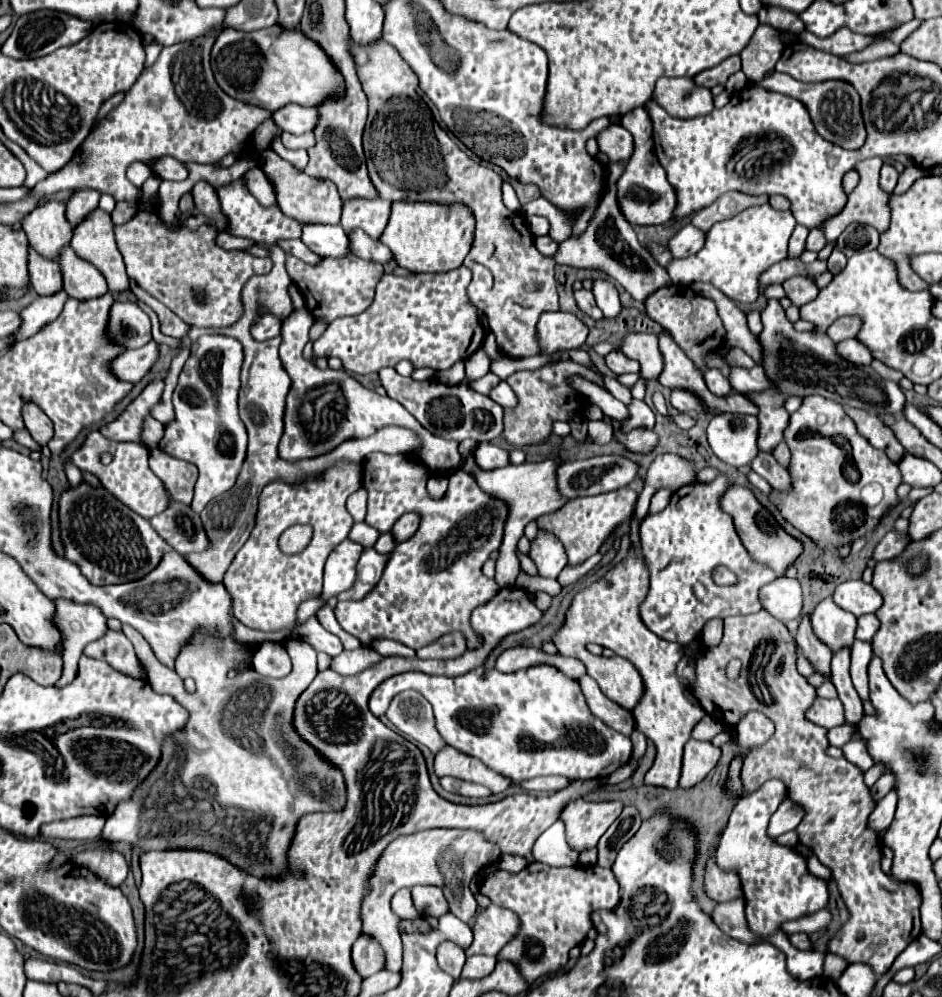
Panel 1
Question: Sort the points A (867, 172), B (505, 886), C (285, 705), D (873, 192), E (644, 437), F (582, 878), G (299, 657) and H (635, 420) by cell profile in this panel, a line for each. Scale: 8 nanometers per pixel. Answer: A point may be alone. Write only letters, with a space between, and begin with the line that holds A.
A D
B F
C G
E
H

